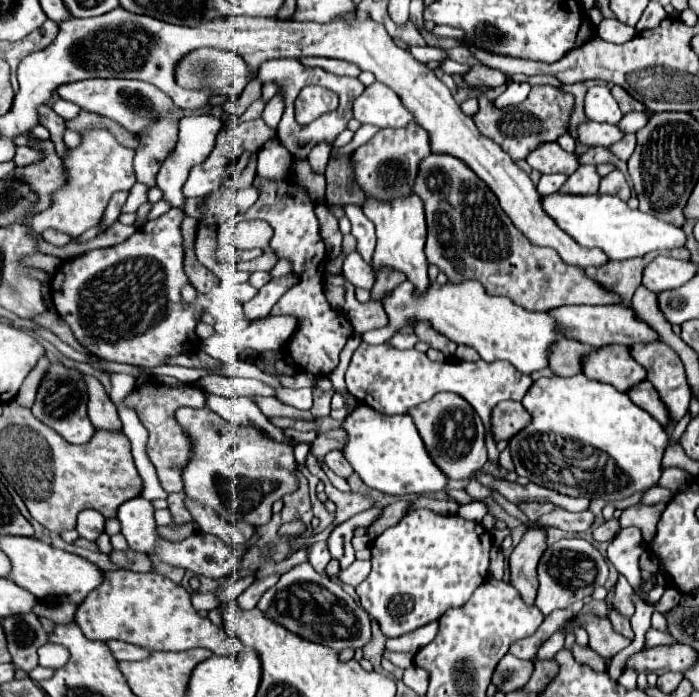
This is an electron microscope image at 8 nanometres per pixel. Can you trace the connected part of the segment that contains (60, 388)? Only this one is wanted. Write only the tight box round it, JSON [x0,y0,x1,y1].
[30,361,96,445]

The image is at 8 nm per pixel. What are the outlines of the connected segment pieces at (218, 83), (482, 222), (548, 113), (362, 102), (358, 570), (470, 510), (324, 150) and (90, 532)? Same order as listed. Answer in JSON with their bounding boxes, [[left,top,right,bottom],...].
[[174,49,254,109],[414,153,624,311],[472,85,574,161],[352,81,412,127],[338,561,372,587],[458,501,487,523],[308,143,332,173],[76,509,104,541]]

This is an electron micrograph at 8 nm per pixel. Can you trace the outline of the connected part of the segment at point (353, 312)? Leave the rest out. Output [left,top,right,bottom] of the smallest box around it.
[342,281,388,333]

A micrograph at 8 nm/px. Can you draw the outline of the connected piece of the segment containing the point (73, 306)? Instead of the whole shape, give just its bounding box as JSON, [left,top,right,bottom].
[50,209,246,367]

